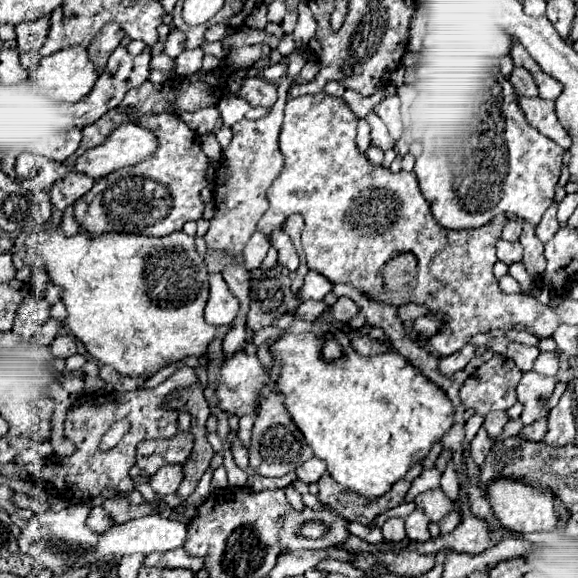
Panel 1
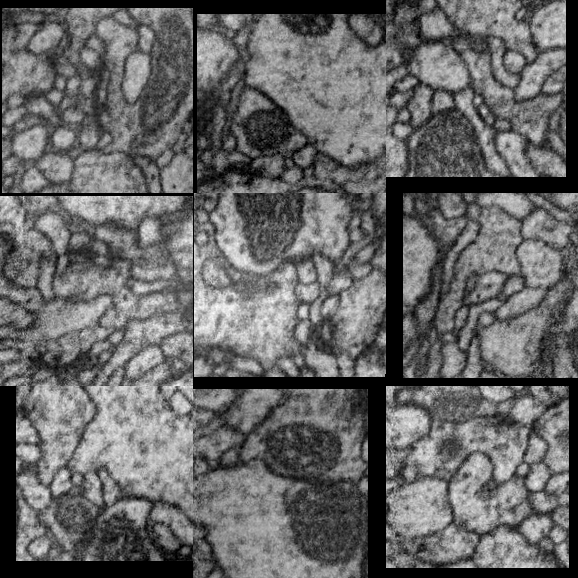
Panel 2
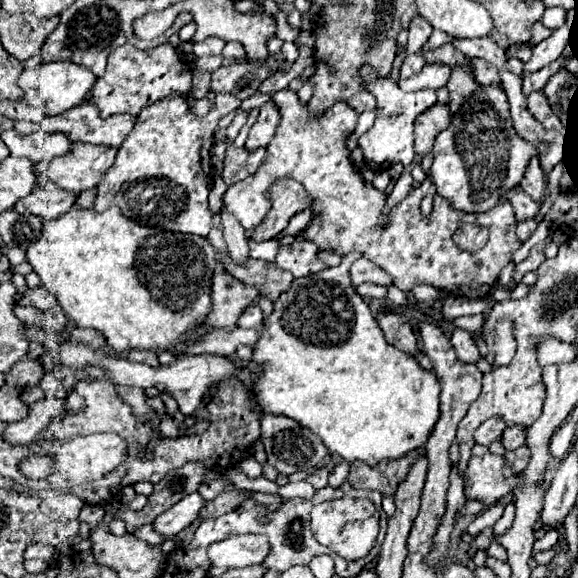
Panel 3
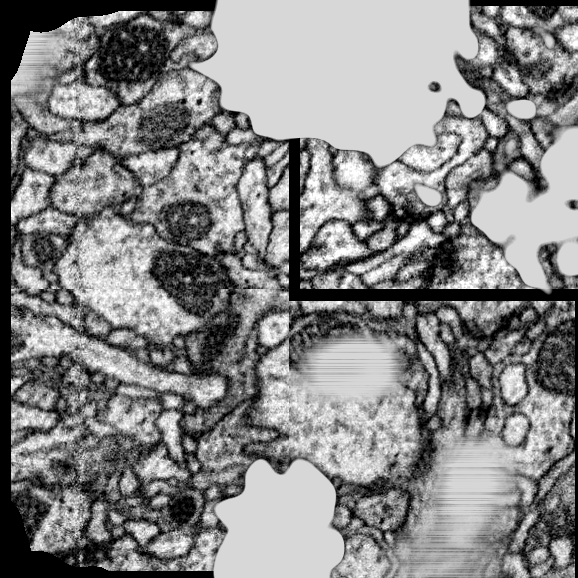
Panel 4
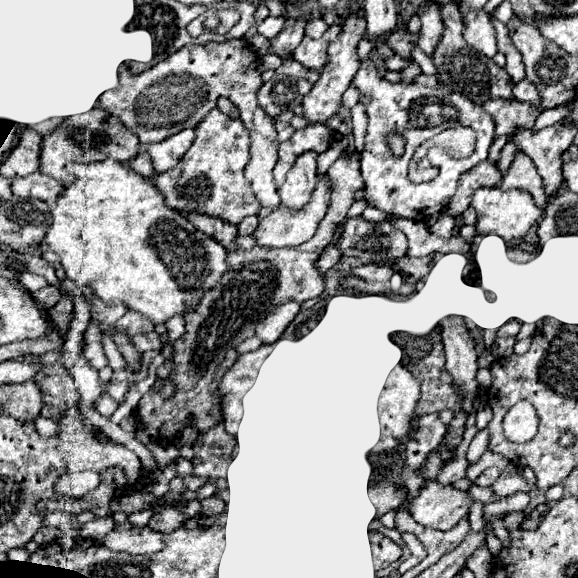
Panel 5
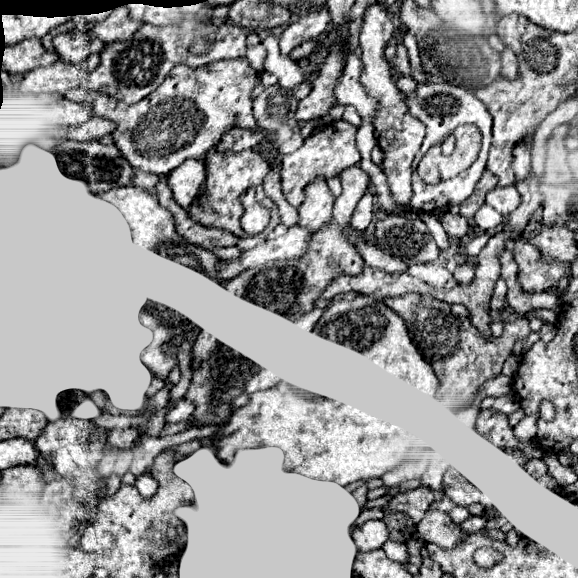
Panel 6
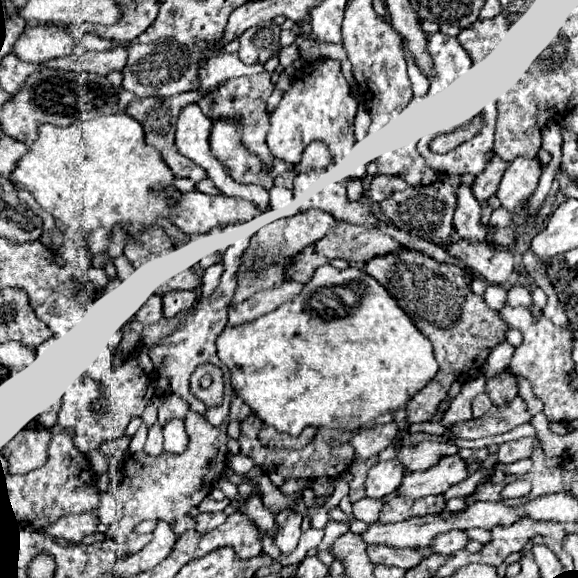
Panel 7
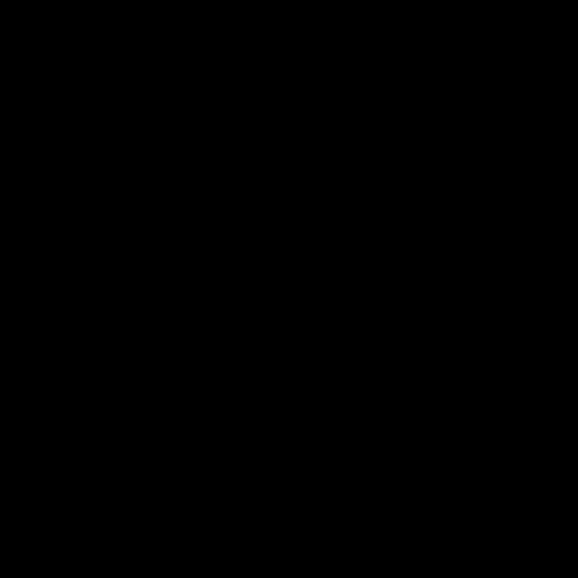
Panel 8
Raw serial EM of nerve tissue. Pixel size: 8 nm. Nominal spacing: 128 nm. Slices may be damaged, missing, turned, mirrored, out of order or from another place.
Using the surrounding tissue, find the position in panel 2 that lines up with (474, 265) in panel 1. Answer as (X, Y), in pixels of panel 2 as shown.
(269, 314)

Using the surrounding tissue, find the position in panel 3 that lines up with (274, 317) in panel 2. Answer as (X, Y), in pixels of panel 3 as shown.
(493, 263)

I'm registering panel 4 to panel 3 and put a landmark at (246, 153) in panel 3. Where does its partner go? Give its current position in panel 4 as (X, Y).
(281, 185)

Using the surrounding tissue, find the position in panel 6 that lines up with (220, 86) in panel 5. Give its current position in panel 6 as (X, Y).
(217, 107)

